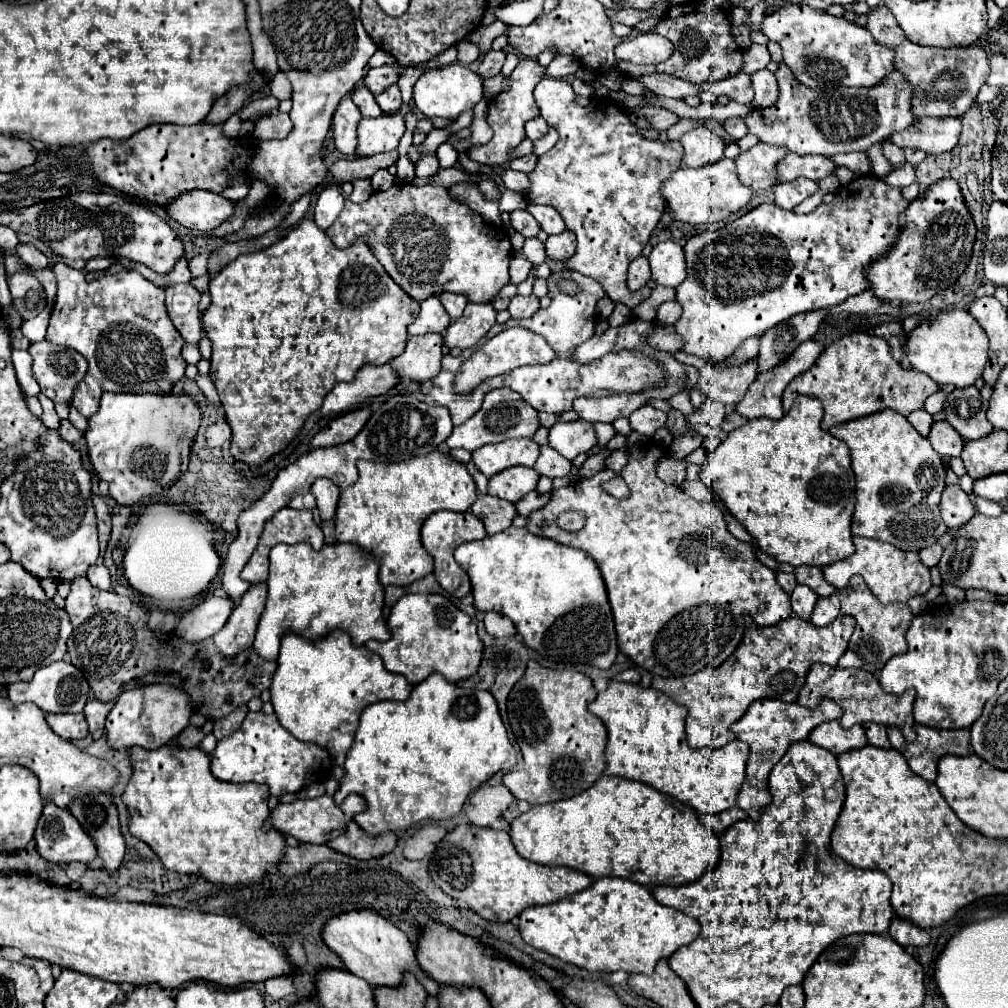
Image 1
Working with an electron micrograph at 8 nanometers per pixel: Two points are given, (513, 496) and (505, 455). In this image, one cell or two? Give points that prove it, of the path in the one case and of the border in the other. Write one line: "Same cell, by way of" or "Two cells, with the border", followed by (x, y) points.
Two cells, with the border (488, 478), (512, 466), (524, 465), (534, 467)

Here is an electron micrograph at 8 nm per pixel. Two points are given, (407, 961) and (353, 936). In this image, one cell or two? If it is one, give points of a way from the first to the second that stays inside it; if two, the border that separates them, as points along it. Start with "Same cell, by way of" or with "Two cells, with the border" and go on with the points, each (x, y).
Same cell, by way of (381, 949)

